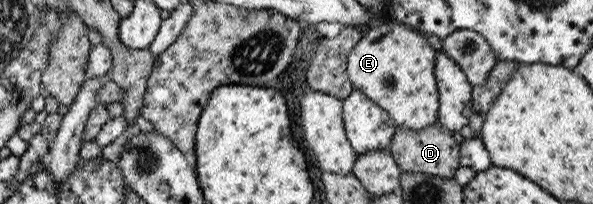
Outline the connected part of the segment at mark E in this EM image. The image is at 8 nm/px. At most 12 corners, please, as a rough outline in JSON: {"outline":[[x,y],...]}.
{"outline":[[401,23],[347,54],[352,88],[398,127],[437,120],[435,50]]}

